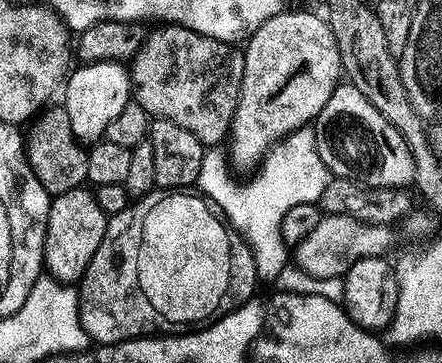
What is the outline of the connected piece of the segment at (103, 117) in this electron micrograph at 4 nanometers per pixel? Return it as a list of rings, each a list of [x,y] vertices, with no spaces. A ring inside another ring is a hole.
[[[88,62],[76,65],[66,79],[65,90],[66,86],[65,105],[69,112],[69,125],[73,127],[75,139],[84,144],[100,141],[106,135],[109,123],[133,98],[131,76],[128,67],[122,62]]]

